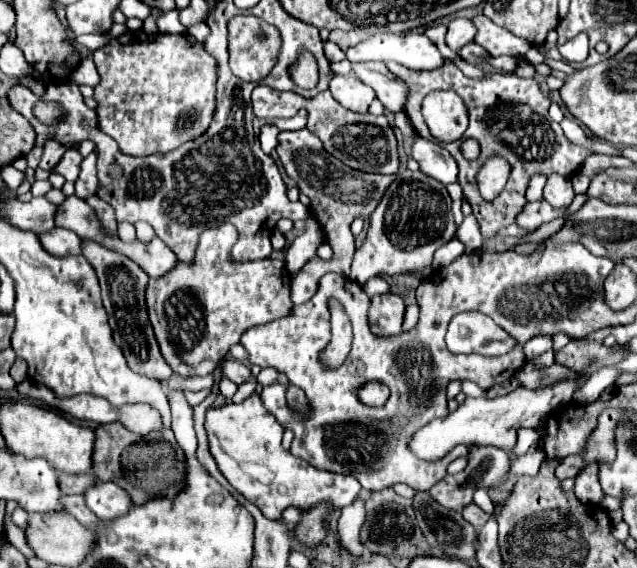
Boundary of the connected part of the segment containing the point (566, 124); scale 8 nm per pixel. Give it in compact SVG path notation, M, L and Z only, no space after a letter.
M565 118L565 120L561 122L561 128L563 128L563 132L565 132L565 138L567 138L571 144L575 144L575 146L583 146L583 148L589 148L589 150L593 150L593 152L603 152L603 154L615 154L615 150L617 150L617 146L611 146L611 144L607 144L607 142L599 142L597 138L589 138L589 136L583 132L583 128L581 128L575 120L571 120L571 118Z

